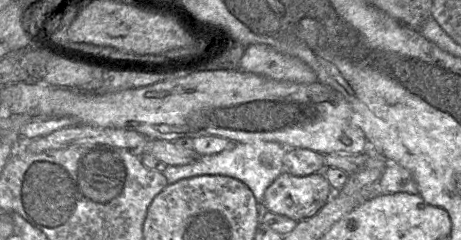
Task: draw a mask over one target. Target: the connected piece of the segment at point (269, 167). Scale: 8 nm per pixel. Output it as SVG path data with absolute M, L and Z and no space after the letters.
M277 142L234 143L220 153L202 156L191 164L168 165L162 173L168 184L201 175L224 175L236 178L252 191L261 206L266 189L283 172L282 164L286 148Z

